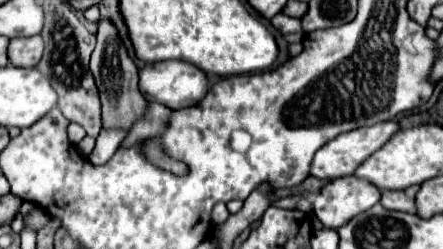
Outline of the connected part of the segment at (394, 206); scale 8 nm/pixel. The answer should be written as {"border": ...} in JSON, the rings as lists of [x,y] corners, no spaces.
{"border":[[[412,185],[412,187],[406,187],[402,191],[382,191],[382,199],[380,203],[390,209],[390,211],[404,211],[404,213],[416,213],[416,207],[414,207],[414,197],[416,197],[416,191],[420,189],[420,185]]]}

